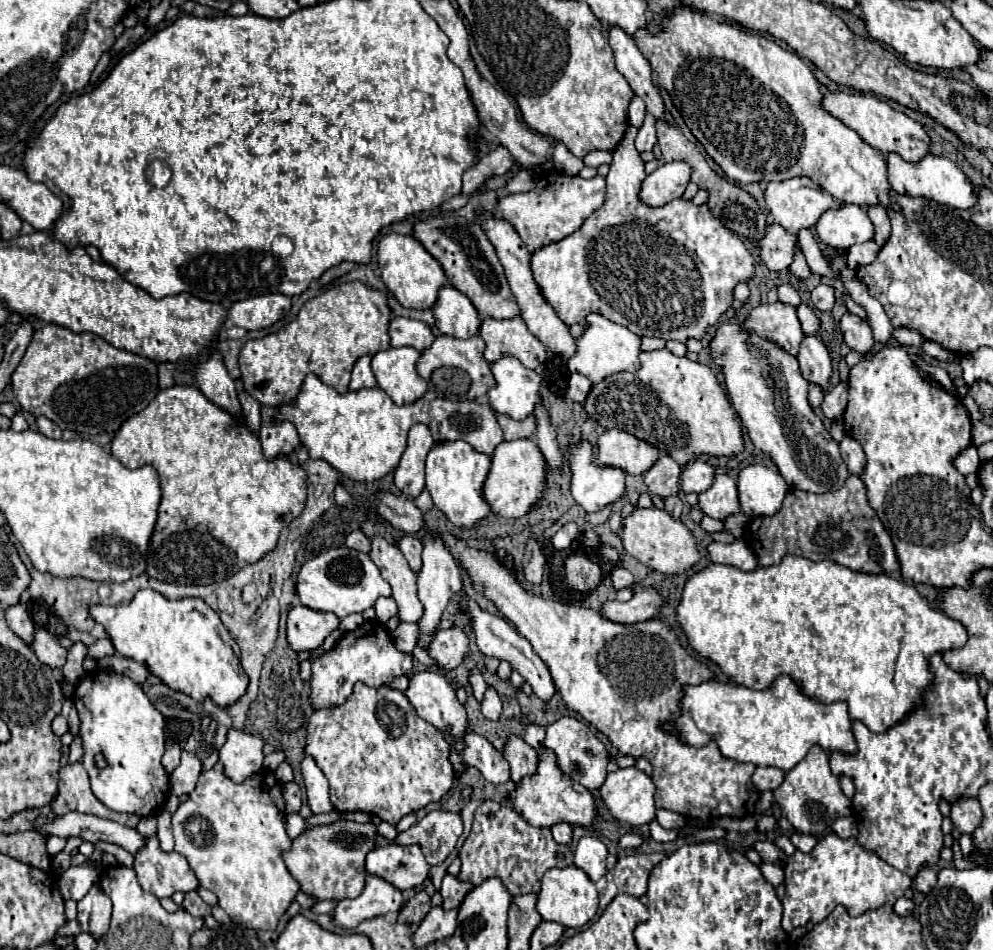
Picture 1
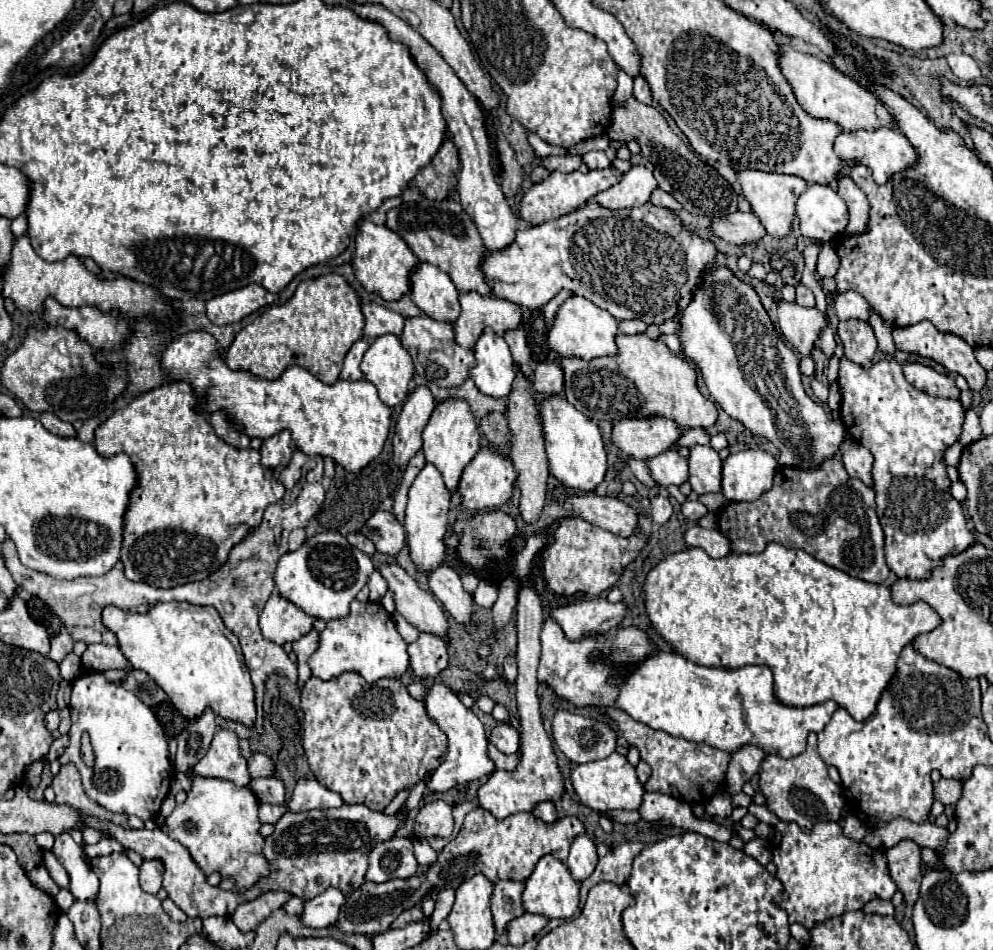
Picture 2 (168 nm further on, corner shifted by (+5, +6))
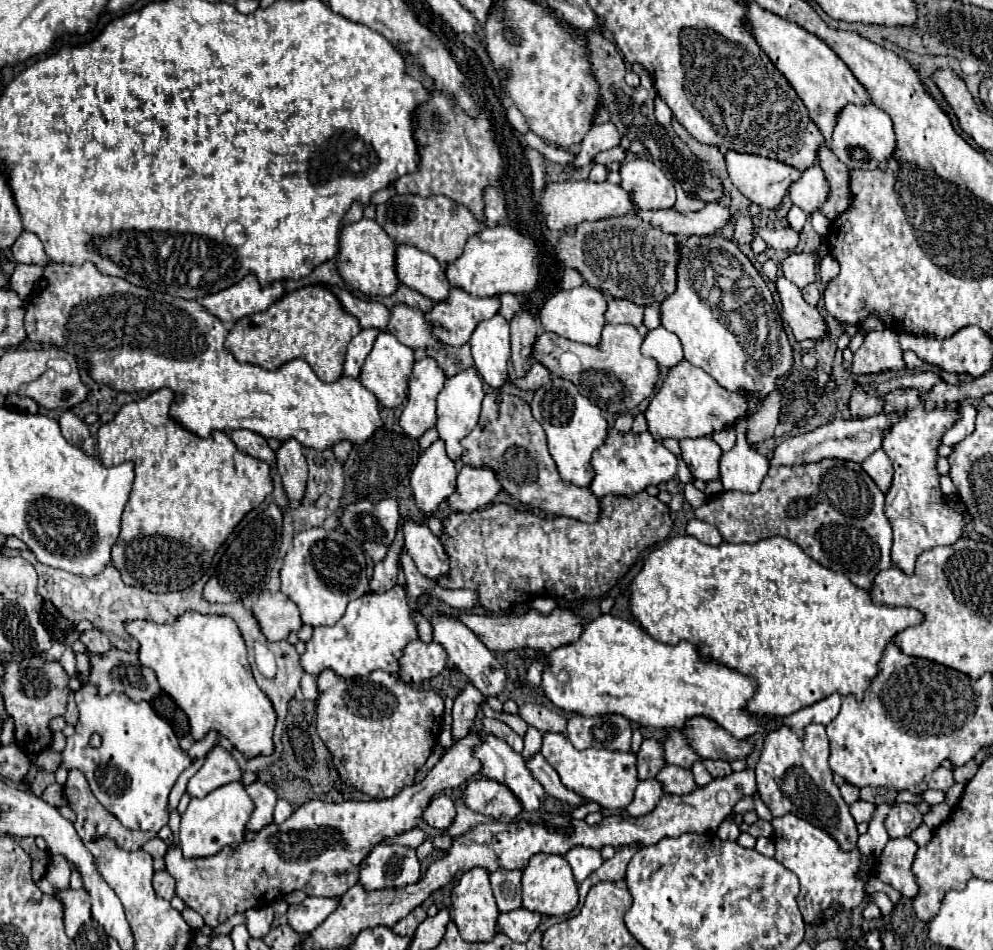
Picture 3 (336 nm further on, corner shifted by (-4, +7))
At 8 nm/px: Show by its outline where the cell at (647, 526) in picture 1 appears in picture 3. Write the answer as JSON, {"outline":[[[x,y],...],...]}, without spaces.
{"outline":[[[501,391],[485,395],[479,425],[463,439],[463,463],[471,467],[495,469],[501,487],[523,505],[545,509],[553,515],[595,523],[601,515],[601,499],[589,487],[577,487],[559,477],[557,465],[549,455],[543,427],[533,419],[527,401]]]}

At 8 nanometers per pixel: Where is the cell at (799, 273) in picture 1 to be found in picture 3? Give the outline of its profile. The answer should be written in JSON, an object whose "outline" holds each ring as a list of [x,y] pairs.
{"outline":[[[725,153],[725,161],[727,161],[727,171],[729,177],[733,181],[733,185],[755,205],[759,205],[761,209],[769,209],[775,211],[781,207],[783,197],[789,193],[791,183],[799,181],[801,173],[797,169],[793,169],[791,165],[783,165],[779,161],[771,161],[765,157],[755,157],[755,155],[741,155],[741,153]]]}

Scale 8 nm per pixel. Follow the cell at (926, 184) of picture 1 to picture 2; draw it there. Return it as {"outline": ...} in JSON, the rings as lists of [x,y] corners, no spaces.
{"outline":[[[878,128],[878,130],[854,130],[854,132],[842,132],[838,134],[836,142],[834,142],[834,152],[846,160],[846,162],[856,162],[856,164],[864,164],[870,166],[872,176],[878,184],[884,184],[894,172],[906,170],[912,164],[916,164],[918,154],[914,150],[914,146],[906,140],[906,136],[898,130],[890,130],[890,128]]]}

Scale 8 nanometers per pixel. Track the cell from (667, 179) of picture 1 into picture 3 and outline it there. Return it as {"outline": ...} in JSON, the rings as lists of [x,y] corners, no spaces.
{"outline":[[[561,181],[561,183],[549,183],[541,197],[541,209],[547,227],[561,231],[565,227],[575,227],[579,221],[597,221],[603,217],[619,217],[637,211],[637,205],[633,203],[633,195],[625,191],[621,185],[611,183],[591,183],[591,181]]]}

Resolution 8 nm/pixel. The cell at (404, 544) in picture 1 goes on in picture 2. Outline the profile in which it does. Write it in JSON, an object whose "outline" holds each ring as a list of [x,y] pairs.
{"outline":[[[378,510],[376,514],[372,514],[362,526],[360,534],[370,538],[378,552],[390,554],[390,556],[398,554],[406,538],[404,526],[394,518],[392,512],[384,512],[384,510]]]}

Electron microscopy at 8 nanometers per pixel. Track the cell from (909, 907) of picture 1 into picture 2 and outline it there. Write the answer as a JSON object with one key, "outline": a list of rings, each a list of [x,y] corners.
{"outline":[[[874,900],[874,902],[868,902],[866,906],[862,906],[862,912],[864,914],[882,914],[882,916],[892,916],[894,914],[894,906],[890,900]]]}

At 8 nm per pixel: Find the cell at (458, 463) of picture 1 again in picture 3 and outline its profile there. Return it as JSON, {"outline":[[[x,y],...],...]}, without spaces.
{"outline":[[[473,369],[461,371],[455,377],[447,379],[443,391],[437,397],[437,433],[439,433],[439,439],[445,443],[449,459],[455,463],[459,463],[465,453],[461,439],[465,439],[479,423],[483,397],[485,397],[485,393],[481,389],[481,381]]]}

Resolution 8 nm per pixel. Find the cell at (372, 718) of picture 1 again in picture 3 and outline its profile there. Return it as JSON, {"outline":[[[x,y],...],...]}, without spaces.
{"outline":[[[325,669],[317,677],[317,689],[317,733],[333,755],[339,779],[373,799],[391,799],[403,787],[411,785],[413,775],[429,759],[437,745],[445,711],[443,699],[435,691],[415,689],[399,677],[383,671],[375,671],[367,677],[341,679],[333,671]]]}

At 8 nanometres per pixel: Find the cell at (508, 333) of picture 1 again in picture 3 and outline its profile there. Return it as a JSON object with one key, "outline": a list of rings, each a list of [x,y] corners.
{"outline":[[[453,287],[451,297],[443,303],[435,303],[433,311],[425,317],[433,323],[433,333],[439,341],[451,347],[469,343],[473,331],[483,319],[491,319],[501,309],[497,297],[473,297],[467,291]]]}

